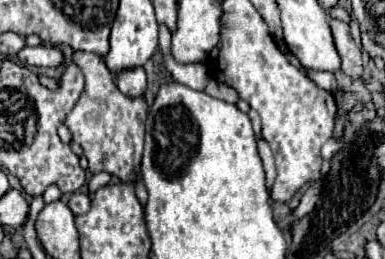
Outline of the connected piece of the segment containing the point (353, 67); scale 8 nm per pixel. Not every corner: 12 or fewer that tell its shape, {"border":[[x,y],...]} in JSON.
{"border":[[331,20],[335,48],[347,76],[361,76],[361,50],[349,26]]}

